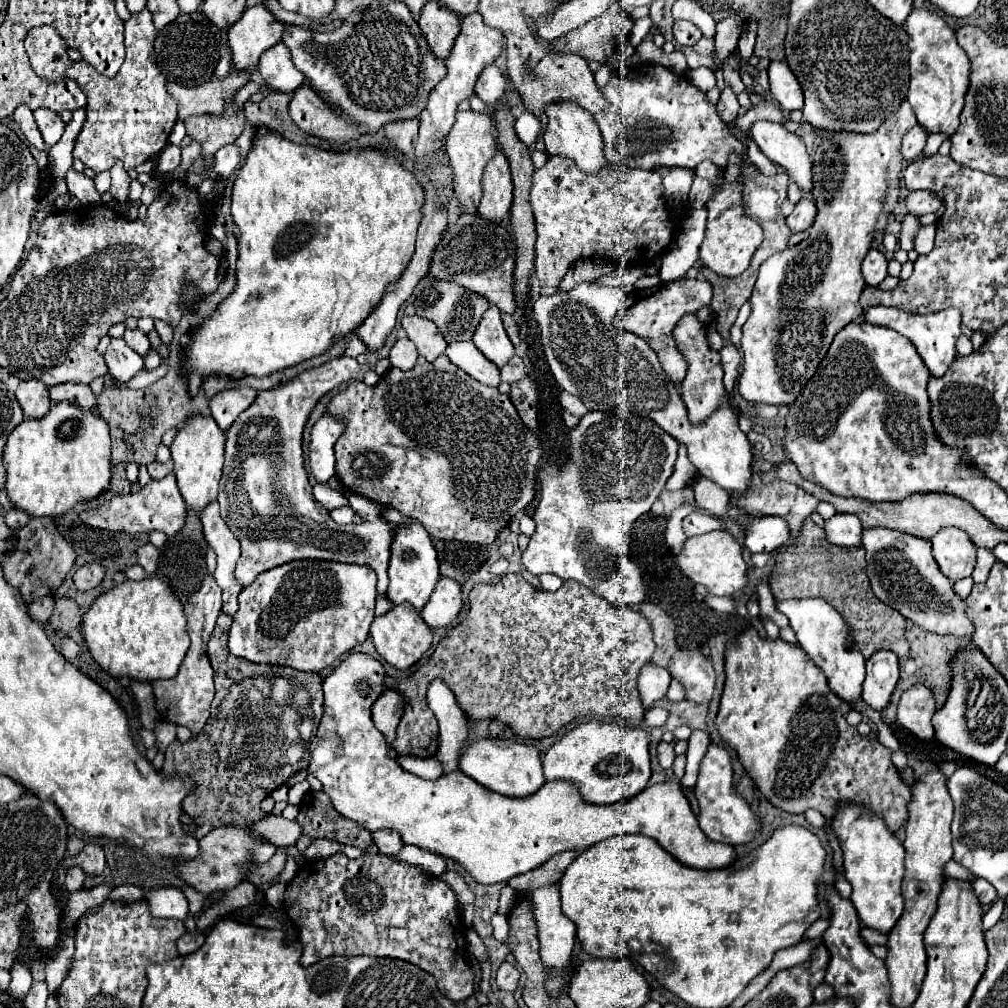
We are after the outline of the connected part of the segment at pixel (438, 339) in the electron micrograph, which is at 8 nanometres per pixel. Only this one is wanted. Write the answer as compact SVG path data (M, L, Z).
M403 317L401 327L405 329L407 337L417 345L417 351L421 357L425 357L429 363L435 361L447 347L443 341L443 335L439 335L439 329L433 321L427 321L423 317Z

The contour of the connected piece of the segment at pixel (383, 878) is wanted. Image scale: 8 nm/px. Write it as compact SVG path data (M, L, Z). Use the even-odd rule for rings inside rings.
M337 853L327 857L325 861L315 859L299 869L295 879L287 887L285 909L291 921L299 927L299 941L303 945L303 967L331 955L395 957L431 973L437 979L441 993L451 1001L463 1001L475 993L475 975L465 959L467 939L457 895L445 881L439 881L421 867L397 861L383 853L363 855L359 859L349 859L343 853Z

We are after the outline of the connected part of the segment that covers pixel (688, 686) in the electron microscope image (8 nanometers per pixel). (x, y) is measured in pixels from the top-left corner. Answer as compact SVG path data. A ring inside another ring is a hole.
M677 649L671 657L667 671L685 689L685 699L697 705L709 705L715 691L715 671L707 657L697 651Z

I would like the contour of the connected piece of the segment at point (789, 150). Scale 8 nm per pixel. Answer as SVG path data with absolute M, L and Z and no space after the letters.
M757 121L749 129L751 139L773 163L787 169L793 181L803 189L811 191L811 155L805 143L795 133L787 131L783 125L773 121Z

